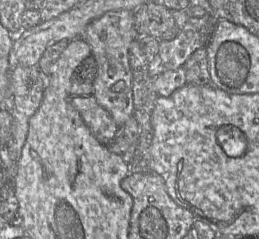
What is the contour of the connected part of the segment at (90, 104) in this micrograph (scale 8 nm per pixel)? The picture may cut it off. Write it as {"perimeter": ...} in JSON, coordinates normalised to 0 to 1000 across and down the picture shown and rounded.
{"perimeter":[[[359,393],[347,402],[274,406],[274,435],[305,469],[359,569],[390,603],[413,607],[452,565],[471,565],[471,536],[459,531],[429,481],[378,435]]]}

